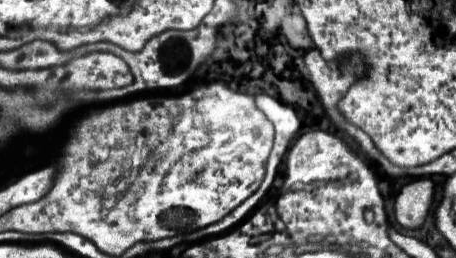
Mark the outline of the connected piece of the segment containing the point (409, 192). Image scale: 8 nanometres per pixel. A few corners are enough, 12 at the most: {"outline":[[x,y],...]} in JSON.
{"outline":[[418,179],[396,197],[396,221],[406,229],[424,225],[434,183]]}

